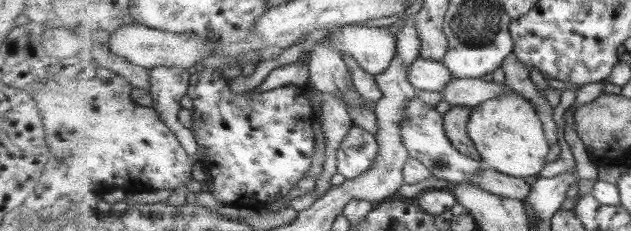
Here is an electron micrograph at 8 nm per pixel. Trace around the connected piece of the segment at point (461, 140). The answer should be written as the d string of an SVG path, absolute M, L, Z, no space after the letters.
M451 106L451 109L444 115L445 128L447 137L462 153L474 159L482 160L478 148L474 145L474 141L469 137L468 133L468 124L472 112L473 108L466 106Z

